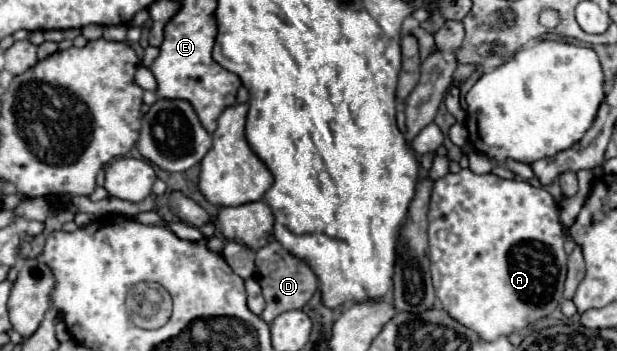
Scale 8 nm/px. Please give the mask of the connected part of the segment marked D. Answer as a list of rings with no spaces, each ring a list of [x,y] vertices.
[[[273,241],[273,243],[269,243],[269,245],[265,245],[257,251],[255,267],[257,267],[255,279],[259,281],[259,285],[263,289],[265,303],[267,303],[261,317],[267,323],[271,323],[277,315],[281,315],[285,311],[301,309],[313,297],[313,293],[317,291],[317,277],[313,275],[311,267],[305,261],[289,255],[289,251],[285,251],[279,241]]]

